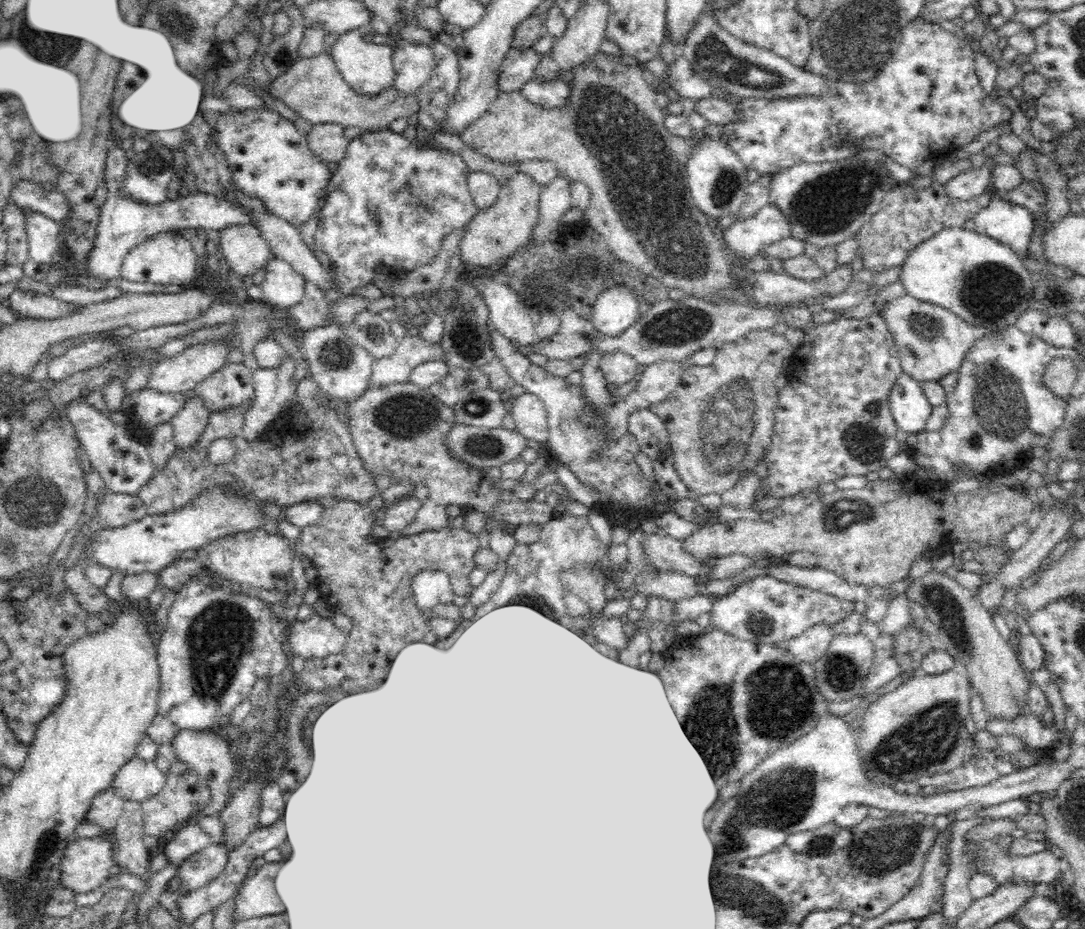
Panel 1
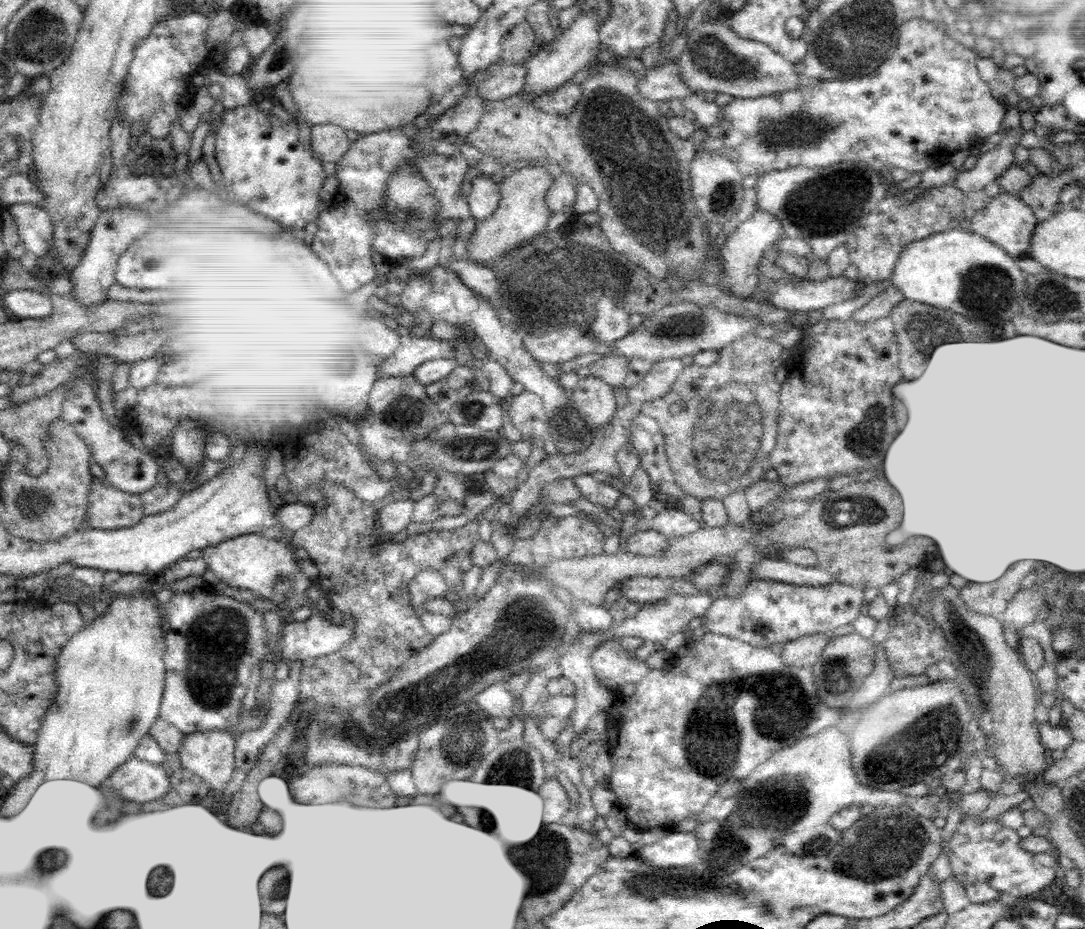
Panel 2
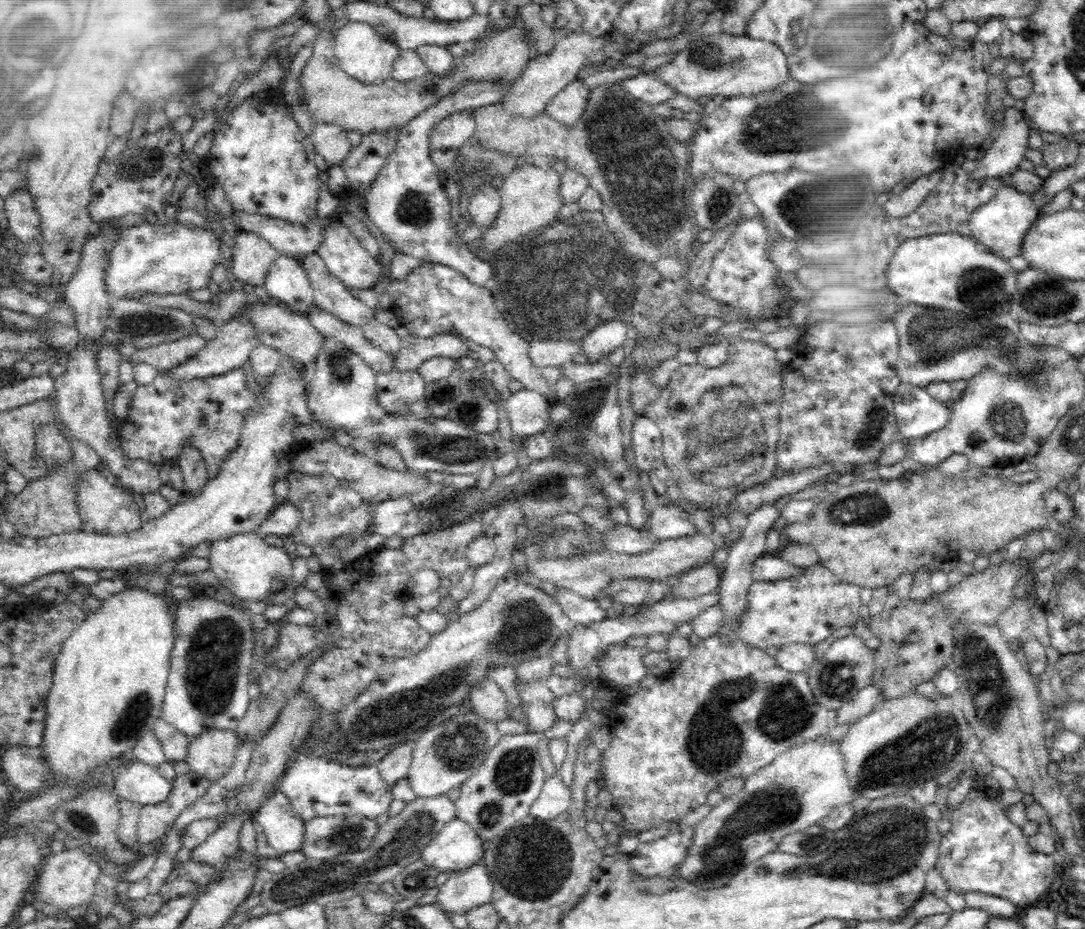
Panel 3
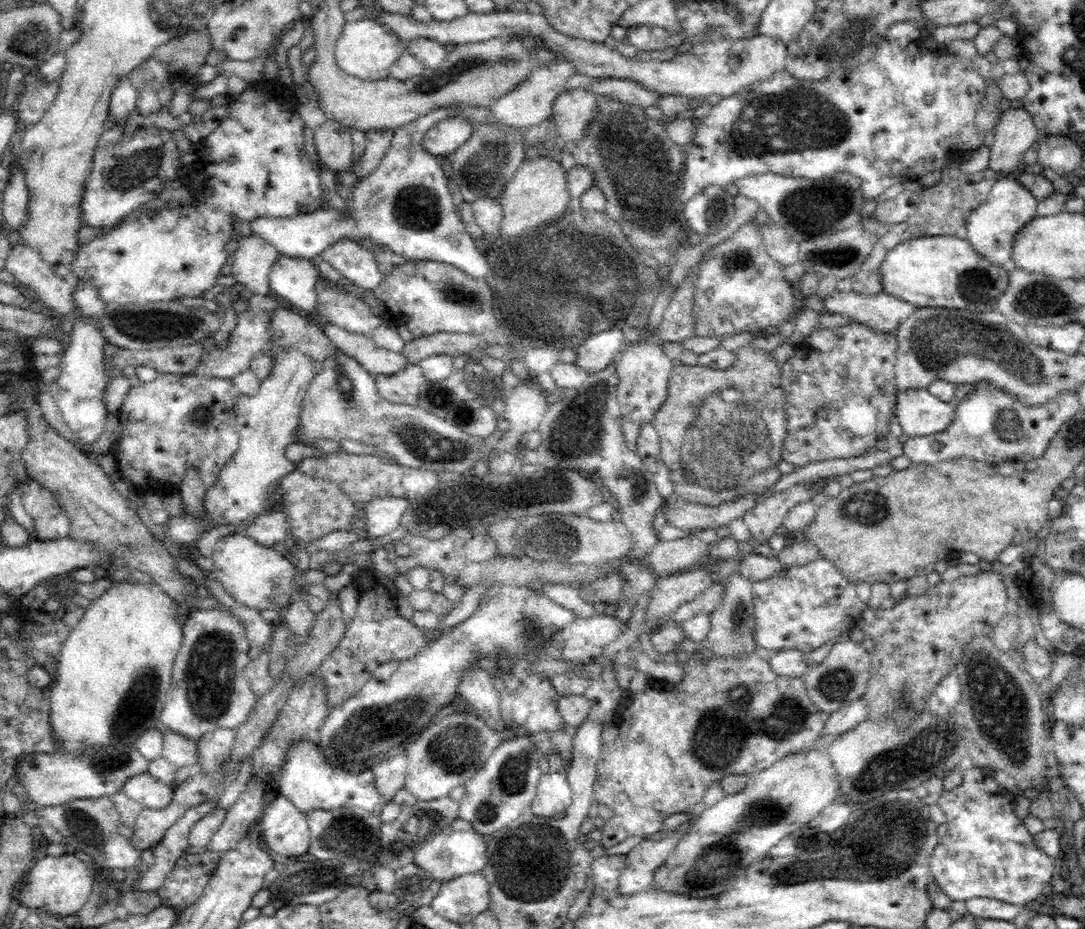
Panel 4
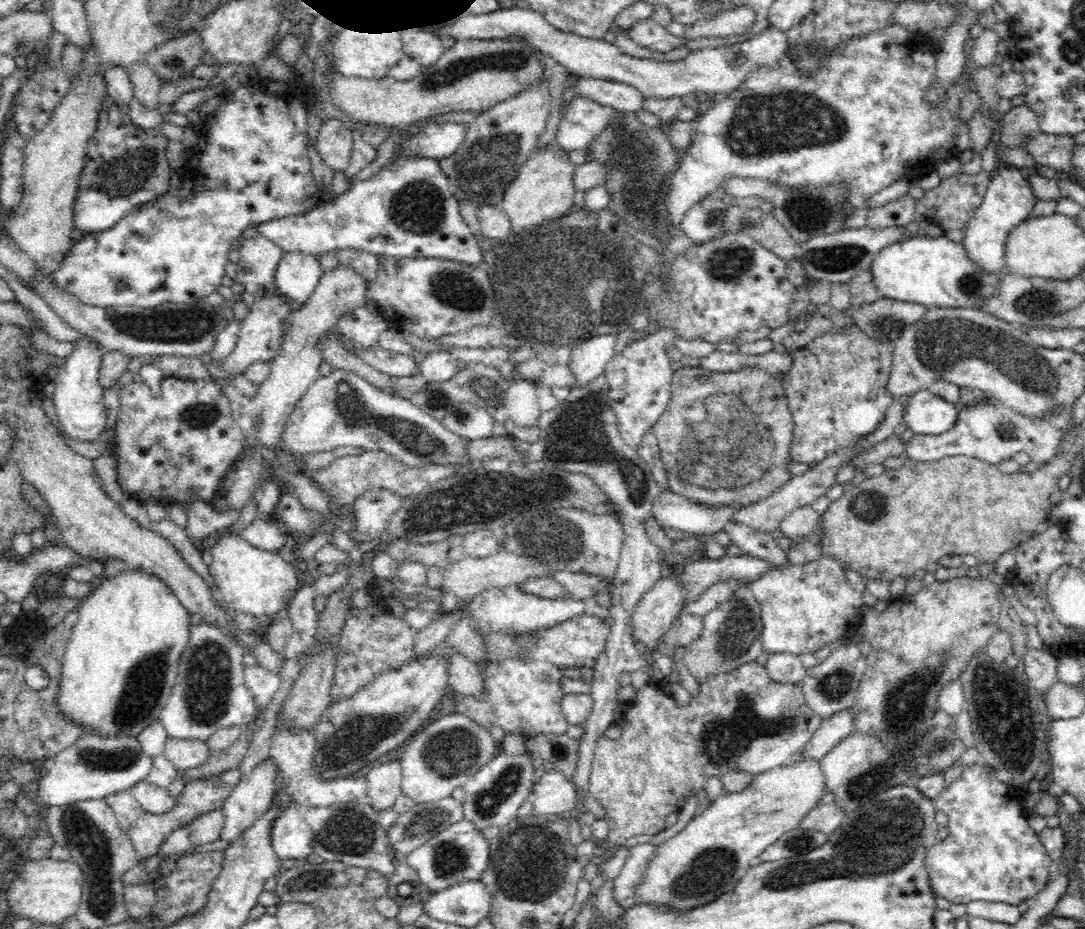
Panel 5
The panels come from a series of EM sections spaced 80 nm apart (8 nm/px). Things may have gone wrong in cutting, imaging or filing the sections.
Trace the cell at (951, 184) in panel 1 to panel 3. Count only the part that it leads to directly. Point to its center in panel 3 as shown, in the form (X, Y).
(1004, 157)

